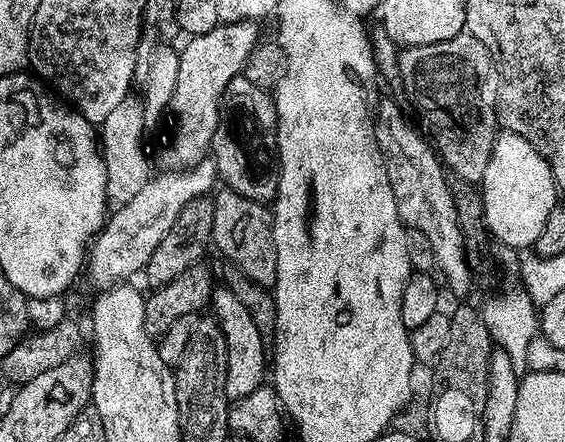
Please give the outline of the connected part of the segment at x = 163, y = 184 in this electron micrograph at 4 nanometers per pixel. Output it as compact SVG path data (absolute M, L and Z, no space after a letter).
M210 157L188 169L162 174L166 175L155 174L151 177L132 201L117 204L109 212L106 223L93 240L88 267L94 270L95 277L102 285L114 285L119 281L129 280L129 275L134 275L137 271L138 274L145 272L148 257L152 257L156 245L164 241L176 217L180 217L180 209L184 209L188 201L209 196L219 182L218 170Z

